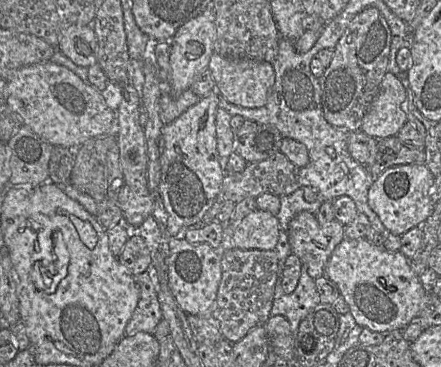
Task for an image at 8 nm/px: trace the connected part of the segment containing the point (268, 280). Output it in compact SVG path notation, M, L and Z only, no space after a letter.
M239 249L219 250L222 278L219 284L213 317L225 339L236 343L247 333L264 325L270 318L275 285L278 279L278 256L273 250Z

